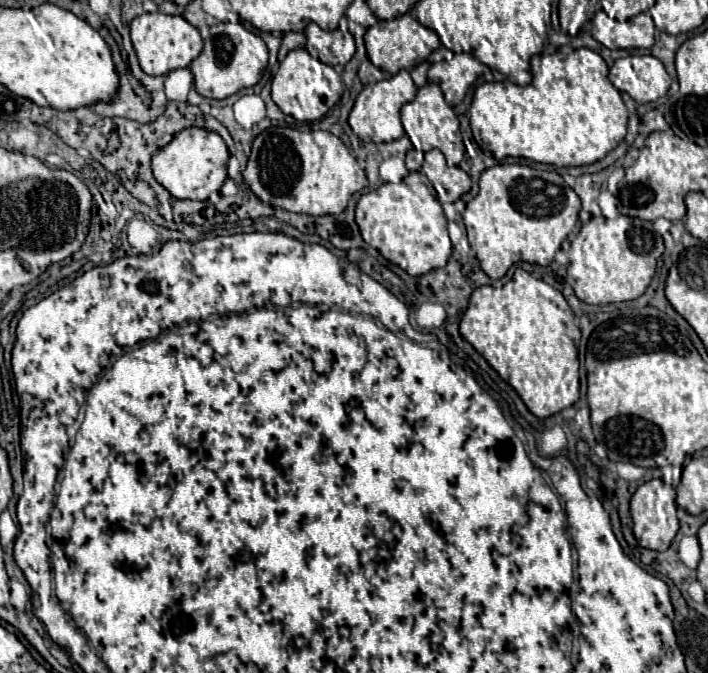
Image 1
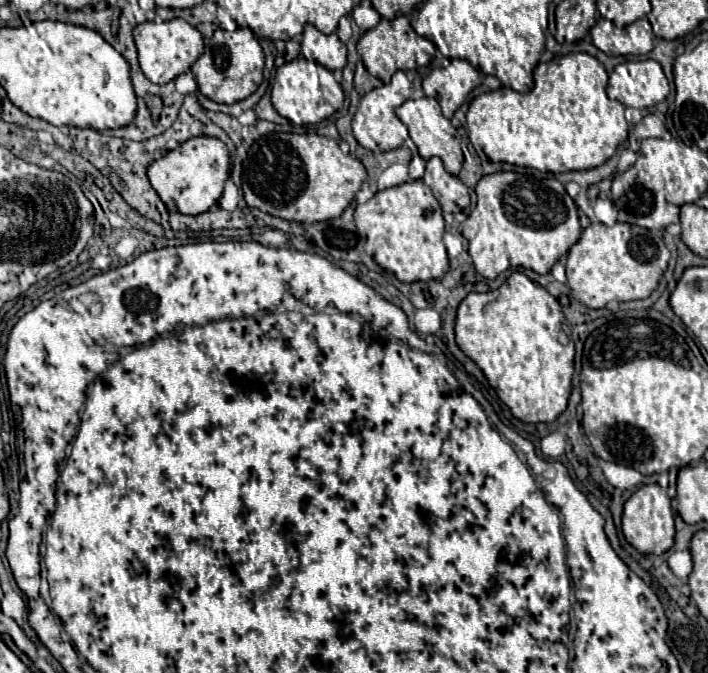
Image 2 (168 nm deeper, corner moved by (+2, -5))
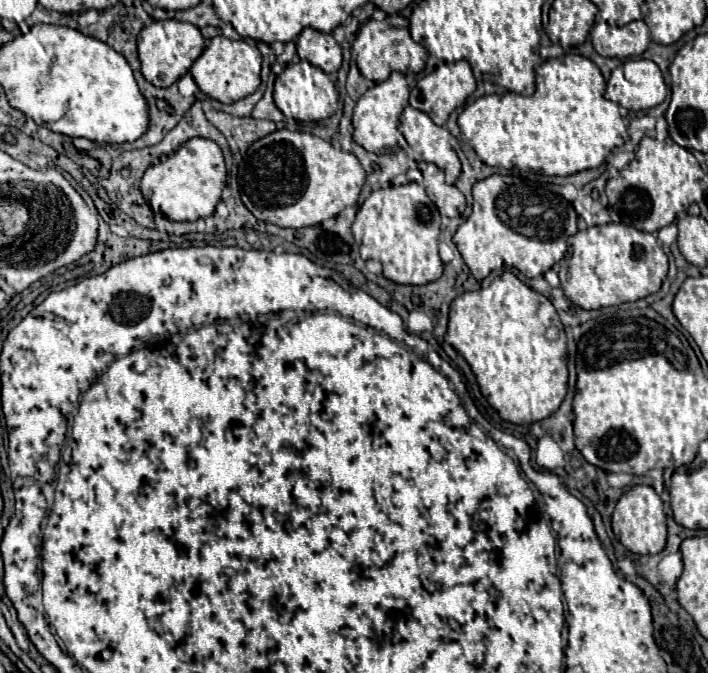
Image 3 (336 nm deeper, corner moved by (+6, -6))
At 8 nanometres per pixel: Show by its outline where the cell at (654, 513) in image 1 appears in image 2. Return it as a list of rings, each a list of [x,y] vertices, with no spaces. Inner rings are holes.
[[[644,485],[624,503],[622,515],[622,533],[626,541],[636,547],[640,553],[666,553],[674,543],[674,515],[670,509],[670,497],[662,491],[660,485]]]

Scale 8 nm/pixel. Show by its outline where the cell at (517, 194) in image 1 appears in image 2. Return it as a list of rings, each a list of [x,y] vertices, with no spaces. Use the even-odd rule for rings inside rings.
[[[514,171],[492,173],[478,181],[476,195],[476,209],[458,229],[468,239],[468,253],[476,271],[486,279],[496,279],[508,267],[524,267],[544,275],[580,239],[578,207],[554,177],[536,179]]]

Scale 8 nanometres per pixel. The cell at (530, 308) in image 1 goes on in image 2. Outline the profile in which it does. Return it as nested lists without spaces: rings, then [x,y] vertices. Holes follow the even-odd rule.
[[[512,273],[502,287],[486,293],[468,293],[458,305],[456,313],[456,343],[458,347],[484,371],[490,387],[510,407],[512,415],[524,423],[554,421],[568,403],[570,379],[574,375],[574,347],[560,345],[558,333],[562,329],[562,305],[542,285],[530,281],[524,273]]]

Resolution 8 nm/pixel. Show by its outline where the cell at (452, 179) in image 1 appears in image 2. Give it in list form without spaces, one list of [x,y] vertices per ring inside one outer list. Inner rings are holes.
[[[438,157],[428,159],[422,181],[432,189],[444,213],[454,213],[456,209],[466,209],[470,205],[468,187],[458,177],[448,175]]]

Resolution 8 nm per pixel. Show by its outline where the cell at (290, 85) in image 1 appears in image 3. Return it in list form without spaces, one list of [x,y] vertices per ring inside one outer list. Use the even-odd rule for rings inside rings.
[[[298,62],[288,64],[282,74],[276,76],[274,102],[286,118],[294,118],[300,122],[320,122],[334,116],[334,112],[338,110],[338,92],[326,72],[308,62]]]

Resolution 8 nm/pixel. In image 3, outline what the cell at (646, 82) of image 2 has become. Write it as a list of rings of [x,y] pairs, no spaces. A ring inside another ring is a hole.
[[[628,60],[612,71],[604,96],[627,110],[648,110],[667,94],[660,68],[652,60]]]

